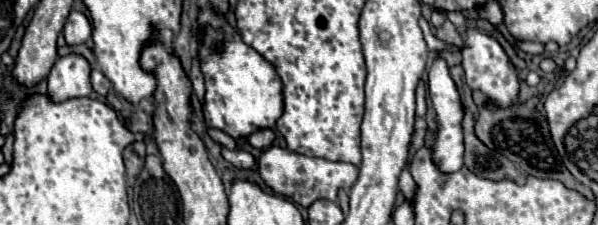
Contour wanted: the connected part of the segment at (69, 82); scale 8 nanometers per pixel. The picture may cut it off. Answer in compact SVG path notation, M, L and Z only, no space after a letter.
M69 54L57 58L47 78L49 100L59 104L71 98L89 96L93 92L93 88L89 86L89 70L91 70L89 62L81 56Z

